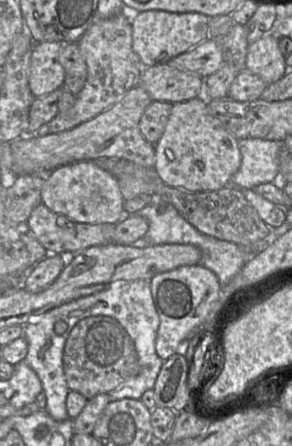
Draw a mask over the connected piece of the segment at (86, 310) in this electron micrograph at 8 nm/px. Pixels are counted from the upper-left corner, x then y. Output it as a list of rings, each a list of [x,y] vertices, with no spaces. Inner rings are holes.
[[[115,281],[101,292],[81,297],[44,314],[31,317],[24,325],[23,337],[28,343],[28,353],[24,361],[41,380],[43,392],[47,398],[45,410],[54,420],[64,421],[70,418],[66,408],[66,399],[70,389],[63,368],[63,352],[67,338],[80,320],[98,315],[112,317],[124,327],[135,345],[141,365],[141,371],[136,377],[108,393],[109,401],[114,402],[124,398],[141,399],[144,392],[155,386],[164,360],[156,352],[160,317],[152,298],[150,281]]]

